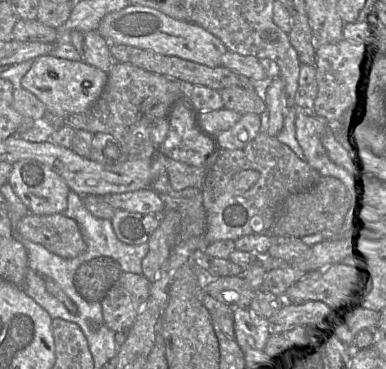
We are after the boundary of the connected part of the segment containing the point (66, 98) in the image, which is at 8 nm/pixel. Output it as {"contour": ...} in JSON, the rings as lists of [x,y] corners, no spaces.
{"contour":[[[42,55],[33,60],[21,85],[43,102],[49,113],[64,118],[87,111],[100,98],[107,82],[106,72],[85,62]]]}

